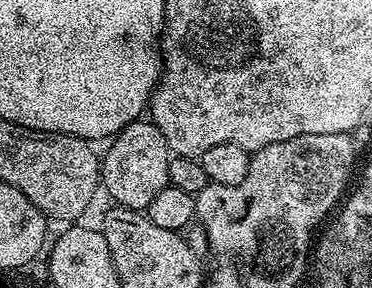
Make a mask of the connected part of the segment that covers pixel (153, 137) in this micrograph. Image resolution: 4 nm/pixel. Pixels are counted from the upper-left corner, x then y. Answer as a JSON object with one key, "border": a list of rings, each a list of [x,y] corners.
{"border":[[[142,118],[133,120],[122,131],[108,141],[105,156],[99,160],[99,184],[110,196],[114,205],[130,208],[132,212],[144,212],[145,208],[159,194],[159,190],[170,187],[170,151],[163,134],[159,134],[152,122]]]}

